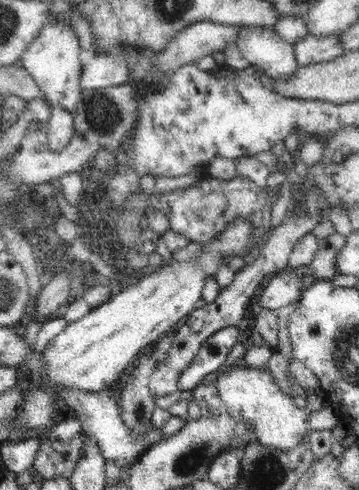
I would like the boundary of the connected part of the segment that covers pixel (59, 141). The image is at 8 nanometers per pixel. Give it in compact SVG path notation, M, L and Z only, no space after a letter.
M48 103L50 118L46 123L47 150L51 152L61 151L73 137L75 133L75 122L73 122L73 112L67 111L59 104Z

